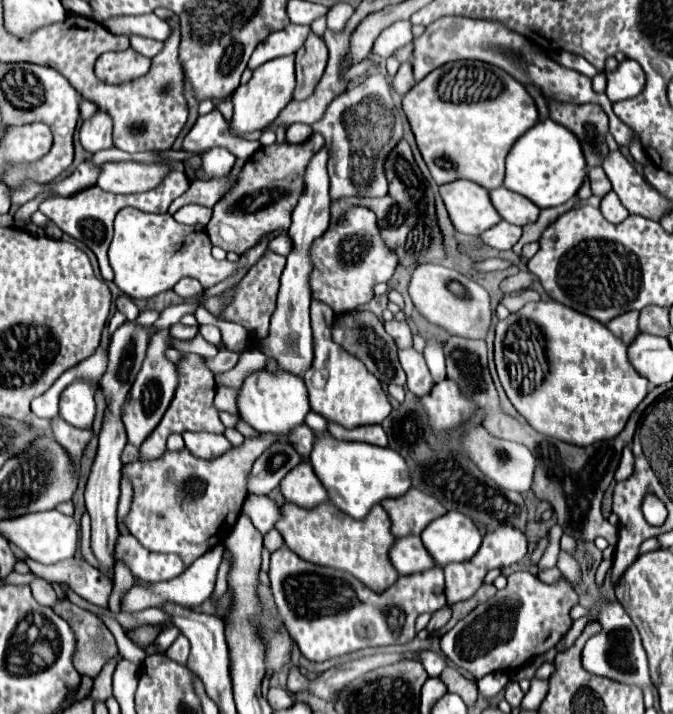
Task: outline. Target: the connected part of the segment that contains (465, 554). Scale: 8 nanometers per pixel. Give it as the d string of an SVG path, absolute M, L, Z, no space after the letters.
M447 512L439 520L433 520L423 532L421 540L439 566L451 562L465 562L475 556L481 546L481 532L473 520L461 512Z

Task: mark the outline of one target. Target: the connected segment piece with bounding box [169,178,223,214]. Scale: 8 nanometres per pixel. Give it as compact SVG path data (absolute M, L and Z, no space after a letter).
M199 178L193 180L189 190L183 196L173 200L173 204L169 206L169 214L175 214L185 204L201 204L201 206L213 208L215 196L219 196L219 184L223 184L223 180L217 180L215 184L203 184L203 180L199 180Z

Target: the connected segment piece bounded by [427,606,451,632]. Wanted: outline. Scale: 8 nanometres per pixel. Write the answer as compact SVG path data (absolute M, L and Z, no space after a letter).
M445 606L445 608L437 610L437 612L431 616L431 620L429 620L429 624L427 624L427 630L433 632L433 630L445 626L445 624L449 622L449 618L451 618L451 606Z

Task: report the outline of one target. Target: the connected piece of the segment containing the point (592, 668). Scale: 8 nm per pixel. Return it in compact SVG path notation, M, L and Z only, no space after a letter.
M599 598L597 604L593 608L589 608L587 618L597 618L597 622L601 624L601 632L587 640L583 654L581 654L583 668L591 674L605 676L615 682L633 684L641 690L653 688L653 682L649 676L649 666L647 666L647 652L643 648L643 642L641 642L641 636L639 636L635 624L629 618L629 614L625 612L625 608L617 600L611 602L611 600Z

